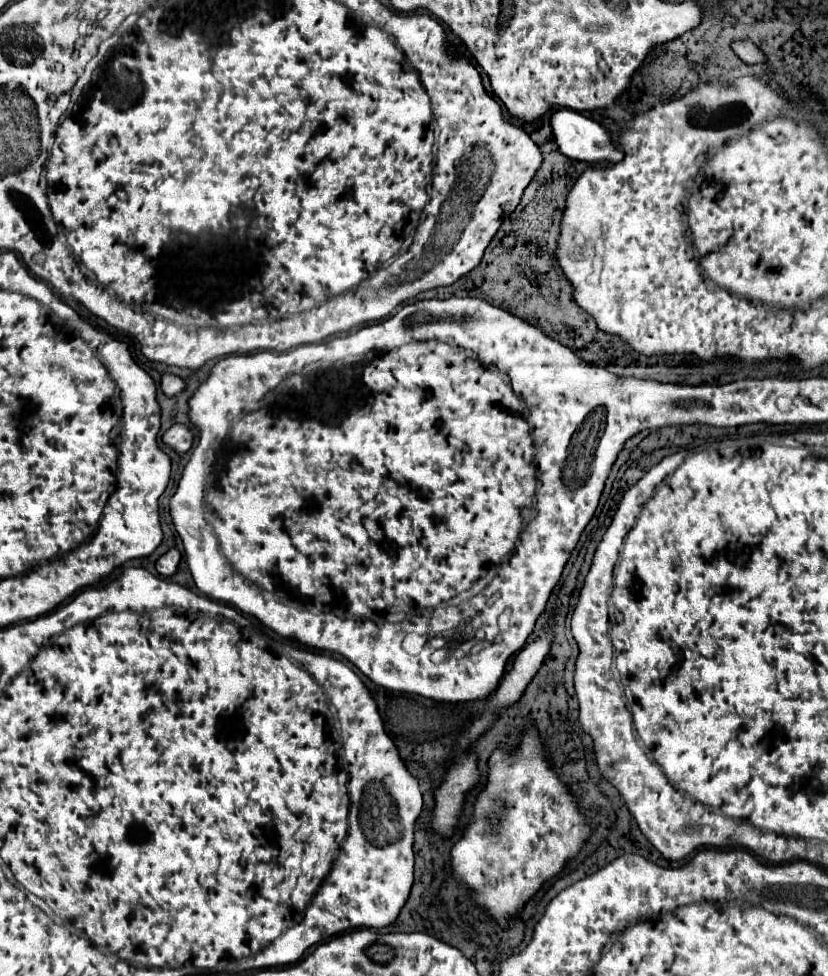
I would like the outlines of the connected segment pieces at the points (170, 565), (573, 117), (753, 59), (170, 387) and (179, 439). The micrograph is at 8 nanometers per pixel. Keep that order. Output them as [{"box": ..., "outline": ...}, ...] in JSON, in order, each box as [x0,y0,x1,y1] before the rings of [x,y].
[{"box":[155,547,181,577],"outline":[[[173,547],[173,549],[169,549],[165,555],[161,555],[161,557],[159,557],[159,561],[157,561],[155,569],[159,571],[159,575],[163,575],[163,577],[171,577],[171,575],[175,573],[177,565],[179,565],[179,559],[181,559],[179,549],[177,549],[177,547]]]},{"box":[551,109,623,163],"outline":[[[559,109],[557,113],[553,113],[551,117],[551,127],[553,127],[553,137],[555,143],[559,145],[559,151],[575,161],[583,161],[583,163],[619,163],[623,159],[623,151],[619,151],[611,139],[611,133],[599,125],[597,121],[583,117],[577,111],[571,109]]]},{"box":[733,41,767,65],"outline":[[[737,41],[733,43],[733,51],[737,53],[737,57],[747,63],[747,65],[759,65],[759,63],[767,63],[765,55],[761,55],[761,49],[757,45],[753,45],[751,41]]]},{"box":[161,373,185,397],"outline":[[[165,373],[163,379],[161,379],[161,389],[163,389],[165,395],[171,397],[171,395],[177,395],[177,393],[181,393],[185,389],[185,381],[181,377]]]},{"box":[163,423,193,453],"outline":[[[177,423],[177,425],[173,425],[171,429],[165,431],[163,441],[165,441],[169,447],[173,447],[177,453],[185,453],[185,451],[189,451],[191,445],[193,445],[193,433],[189,431],[187,425],[179,425],[179,423]]]}]

